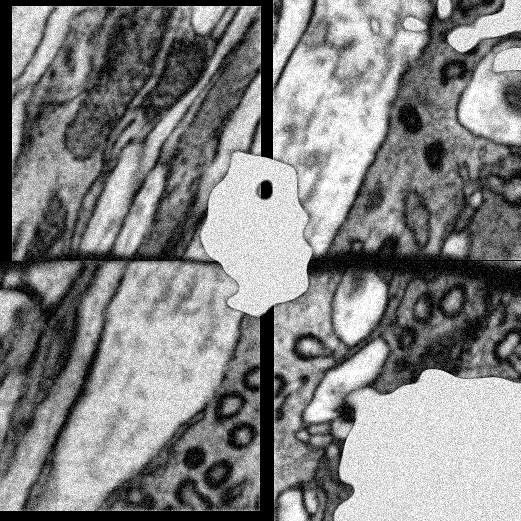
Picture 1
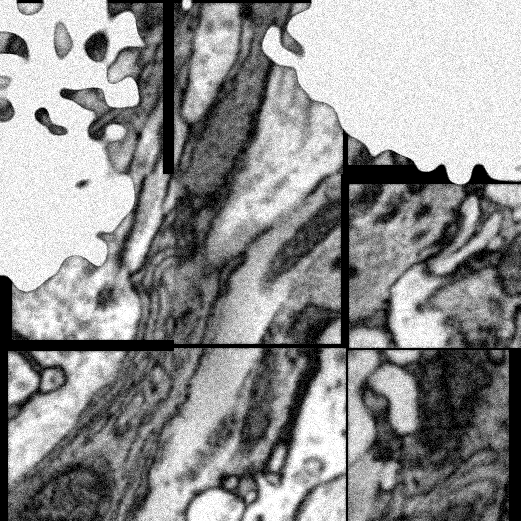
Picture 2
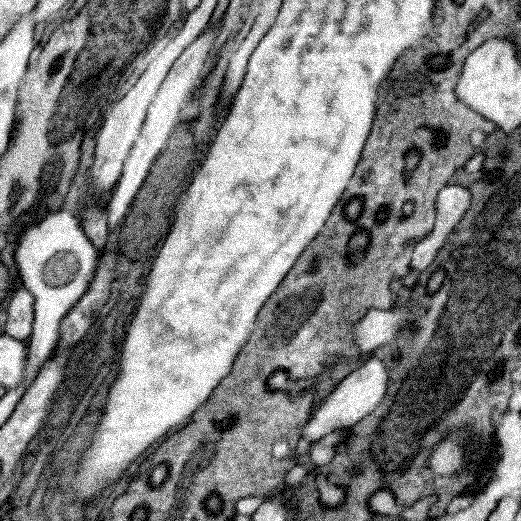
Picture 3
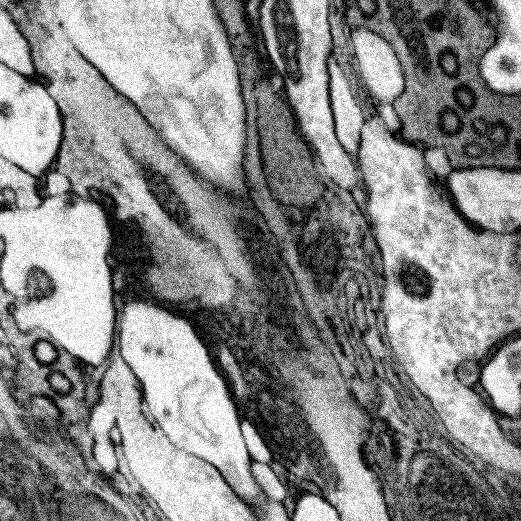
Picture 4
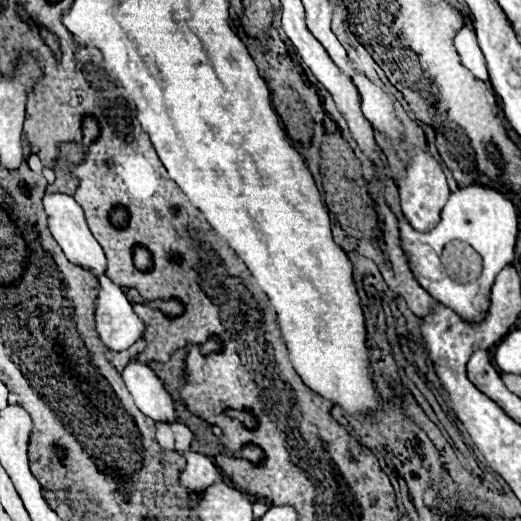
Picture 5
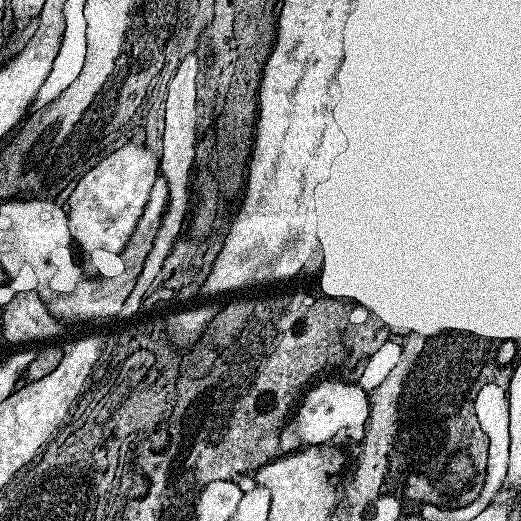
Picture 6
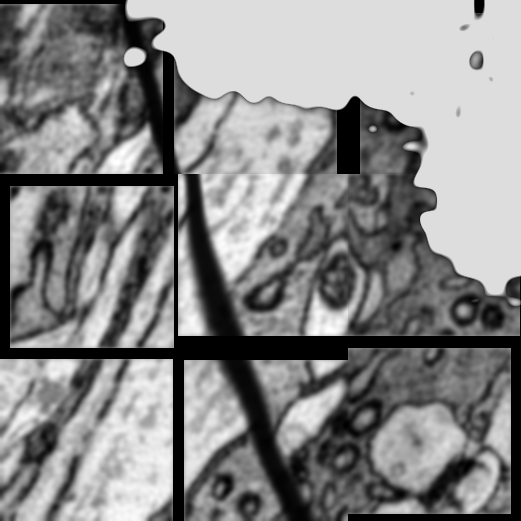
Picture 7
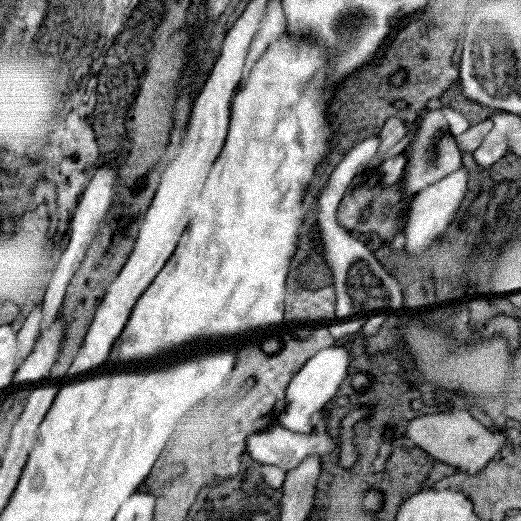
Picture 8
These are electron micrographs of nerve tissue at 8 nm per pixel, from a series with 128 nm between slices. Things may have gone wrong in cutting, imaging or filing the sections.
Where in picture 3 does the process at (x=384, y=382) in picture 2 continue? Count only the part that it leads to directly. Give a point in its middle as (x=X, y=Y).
(x=363, y=390)

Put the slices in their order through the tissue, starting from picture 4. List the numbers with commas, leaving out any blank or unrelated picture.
4, 2, 6, 5, 3, 1, 7, 8

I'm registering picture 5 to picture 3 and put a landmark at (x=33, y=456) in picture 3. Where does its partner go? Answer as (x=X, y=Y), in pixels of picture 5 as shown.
(x=483, y=452)

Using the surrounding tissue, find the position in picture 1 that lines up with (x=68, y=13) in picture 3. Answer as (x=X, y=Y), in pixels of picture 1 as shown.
(x=87, y=38)

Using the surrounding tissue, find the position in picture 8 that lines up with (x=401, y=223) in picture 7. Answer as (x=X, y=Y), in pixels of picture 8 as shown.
(x=433, y=229)

